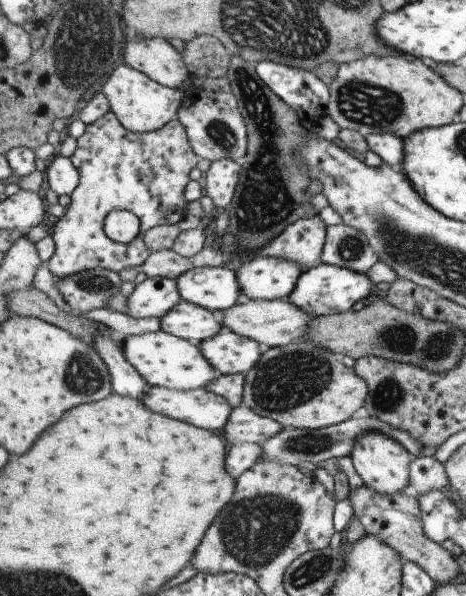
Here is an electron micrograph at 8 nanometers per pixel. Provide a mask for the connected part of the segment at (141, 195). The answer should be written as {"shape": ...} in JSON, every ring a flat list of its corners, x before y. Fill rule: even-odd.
{"shape":[[112,112,102,116,87,126,84,134,77,139,77,150,71,157,71,162,80,174,80,183,71,195,71,202,64,216,57,220,54,234,55,252,46,266,54,276,55,282,83,271,104,268,120,272,126,268,142,266,149,259,150,249,144,244,144,235,155,226,174,226,186,214,186,189,190,184,190,172,198,166,199,156,194,152,184,124,179,118,171,120,164,128,154,132,136,134,128,130],[114,210,129,210,134,212,141,222,140,236,129,244,117,243,105,231,104,225,108,215]]}

